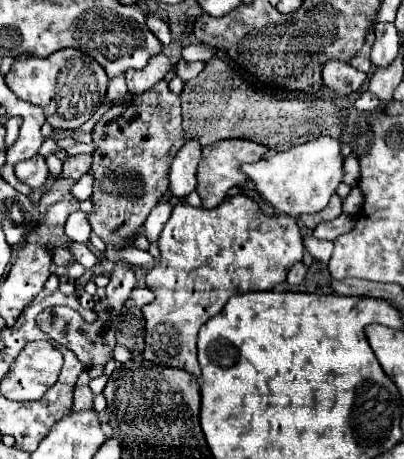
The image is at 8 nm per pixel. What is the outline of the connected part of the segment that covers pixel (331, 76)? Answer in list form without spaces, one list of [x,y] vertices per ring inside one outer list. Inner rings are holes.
[[[327,62],[327,66],[323,66],[325,86],[339,96],[349,96],[351,92],[357,92],[365,84],[365,80],[367,74],[355,70],[351,64]]]

